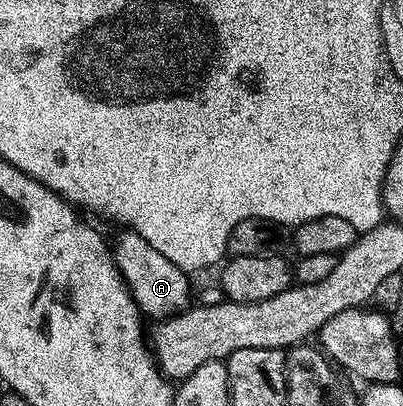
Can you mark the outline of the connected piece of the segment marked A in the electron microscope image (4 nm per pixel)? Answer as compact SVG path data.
M125 230L123 234L124 236L114 243L116 264L141 312L145 316L153 315L153 320L163 321L188 310L194 299L194 289L192 293L192 283L188 280L191 279L189 272L174 265L170 257L162 257L162 253L158 253L158 249L154 249L154 245L146 241L146 237L130 230Z

